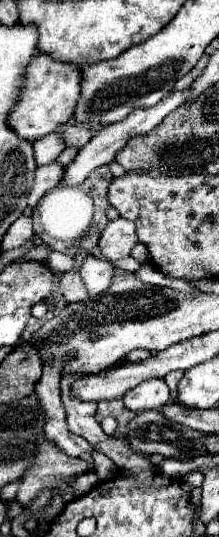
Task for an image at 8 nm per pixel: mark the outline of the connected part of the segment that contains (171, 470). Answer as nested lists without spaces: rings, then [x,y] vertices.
[[[165,458],[160,466],[160,472],[163,472],[165,476],[169,476],[169,478],[177,478],[180,475],[184,476],[188,472],[195,471],[195,469],[190,468],[190,464],[185,462],[179,462],[172,458]]]

